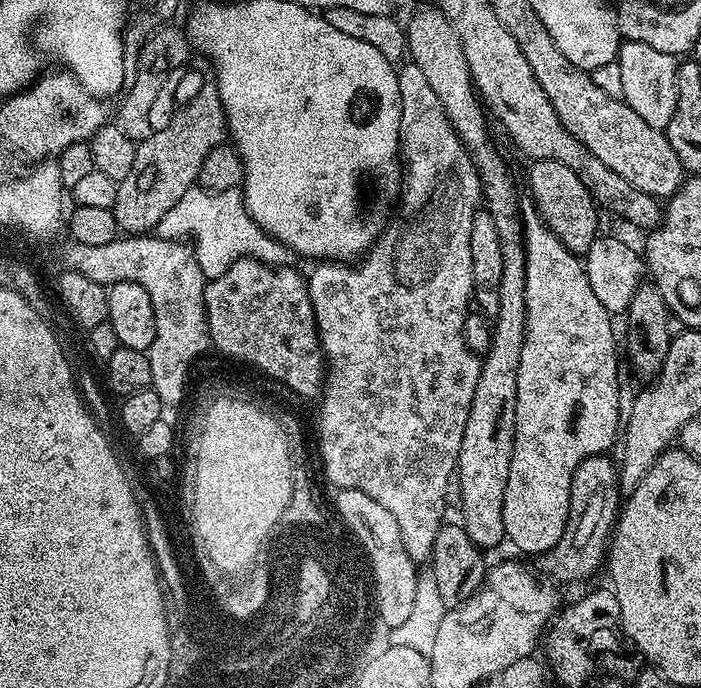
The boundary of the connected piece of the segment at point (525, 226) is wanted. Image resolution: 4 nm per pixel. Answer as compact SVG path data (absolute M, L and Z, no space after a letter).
M535 210L525 211L522 216L522 231L524 234L524 251L526 254L526 334L522 342L522 358L518 362L518 398L516 399L516 433L514 434L514 450L510 458L510 474L506 478L506 494L502 502L502 522L504 523L504 535L507 543L513 544L520 552L548 552L552 547L555 549L560 544L562 534L568 527L568 511L572 505L572 475L574 470L588 456L599 456L609 451L608 447L612 443L615 445L618 440L618 433L622 428L622 404L620 408L620 360L616 357L616 332L612 329L613 317L606 310L606 306L602 306L602 302L598 302L597 296L594 295L594 290L590 290L590 278L584 269L584 260L575 252L571 252L566 246L562 246L562 242L558 242L558 238L553 232L547 228L544 221L541 220L539 212Z

